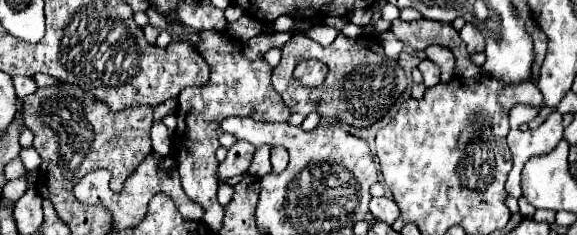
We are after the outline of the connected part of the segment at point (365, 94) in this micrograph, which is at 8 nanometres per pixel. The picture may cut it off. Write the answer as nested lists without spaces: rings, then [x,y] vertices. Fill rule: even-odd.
[[[294,35],[282,47],[282,61],[272,73],[274,89],[284,97],[284,103],[294,113],[308,115],[320,109],[324,119],[332,117],[354,127],[370,127],[390,111],[390,107],[406,89],[406,75],[402,67],[398,65],[398,61],[384,57],[384,49],[380,49],[378,43],[380,41],[376,37],[350,39],[338,35],[332,45],[322,47],[306,35]],[[304,59],[318,59],[328,67],[328,77],[322,85],[306,87],[294,79],[292,71]]]

